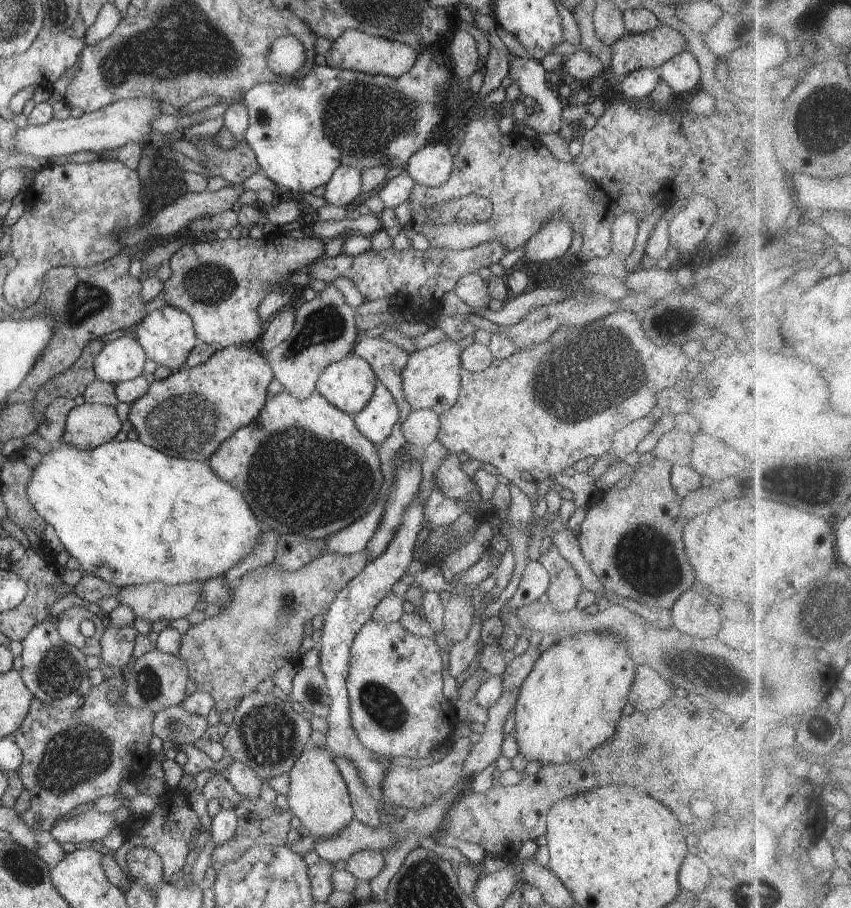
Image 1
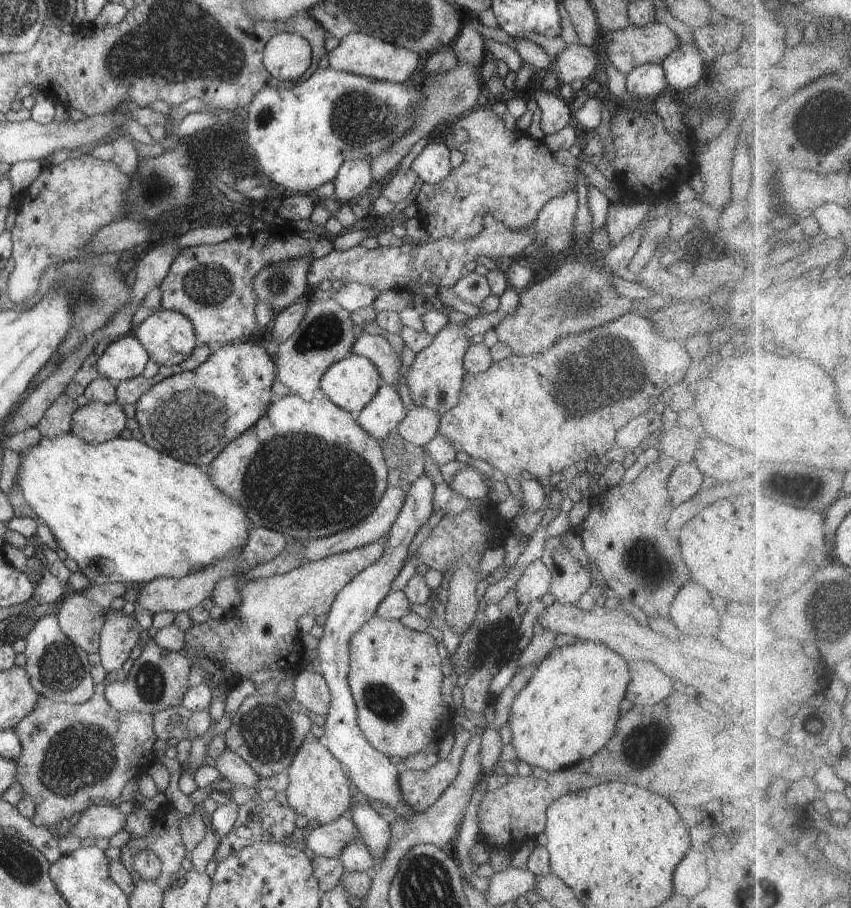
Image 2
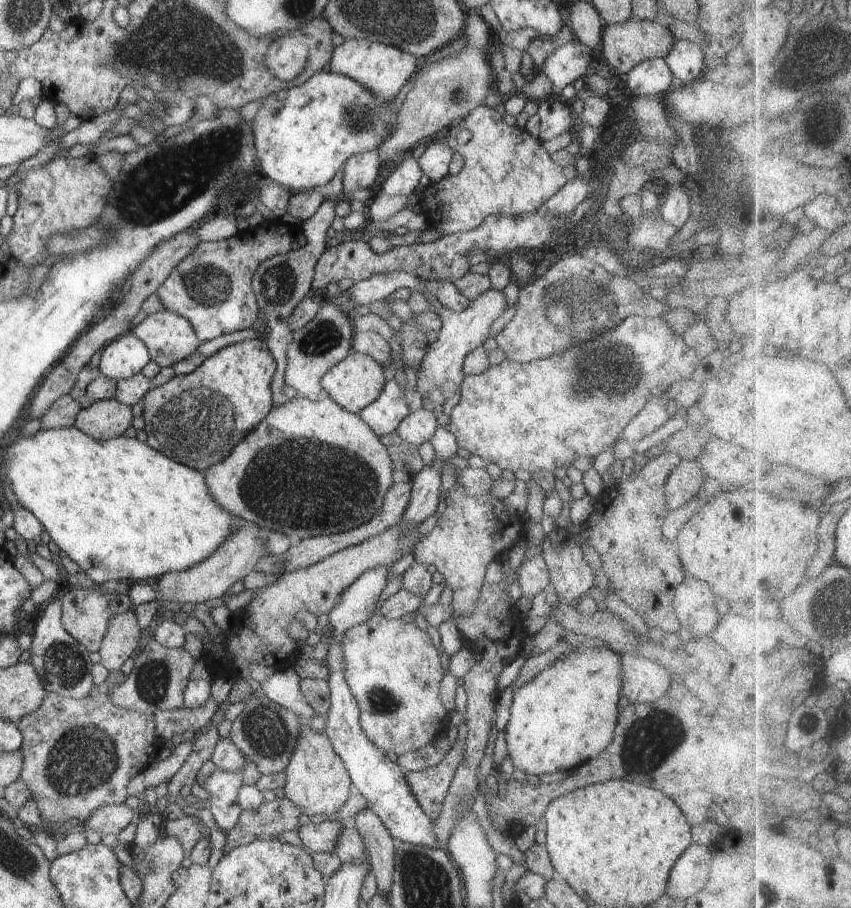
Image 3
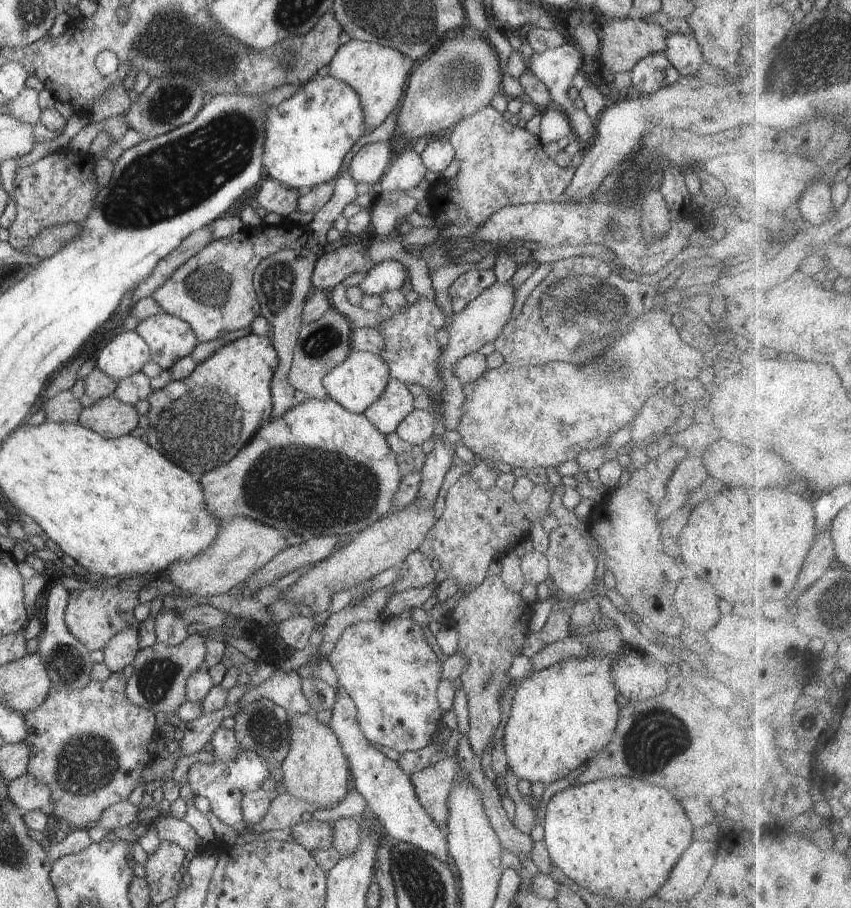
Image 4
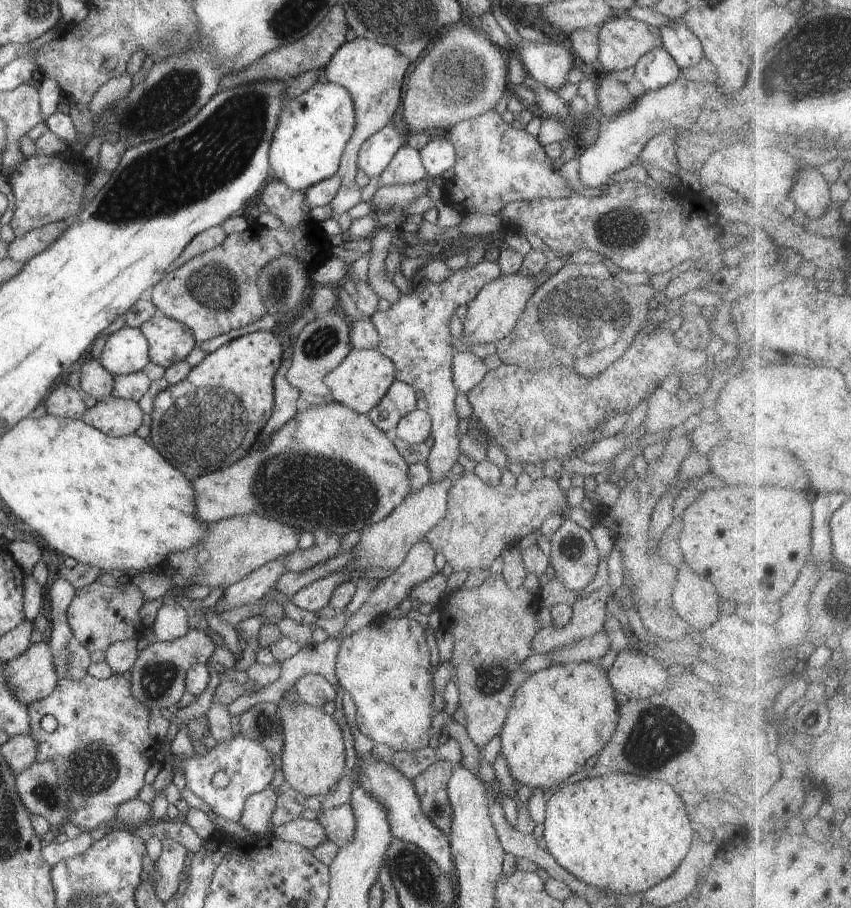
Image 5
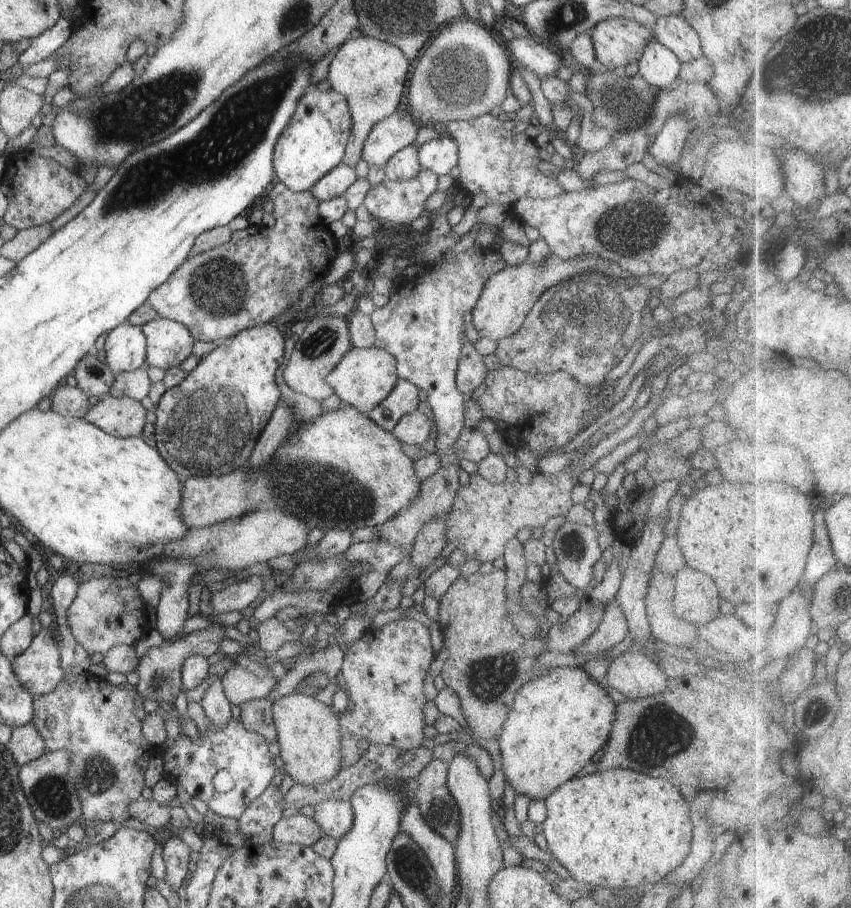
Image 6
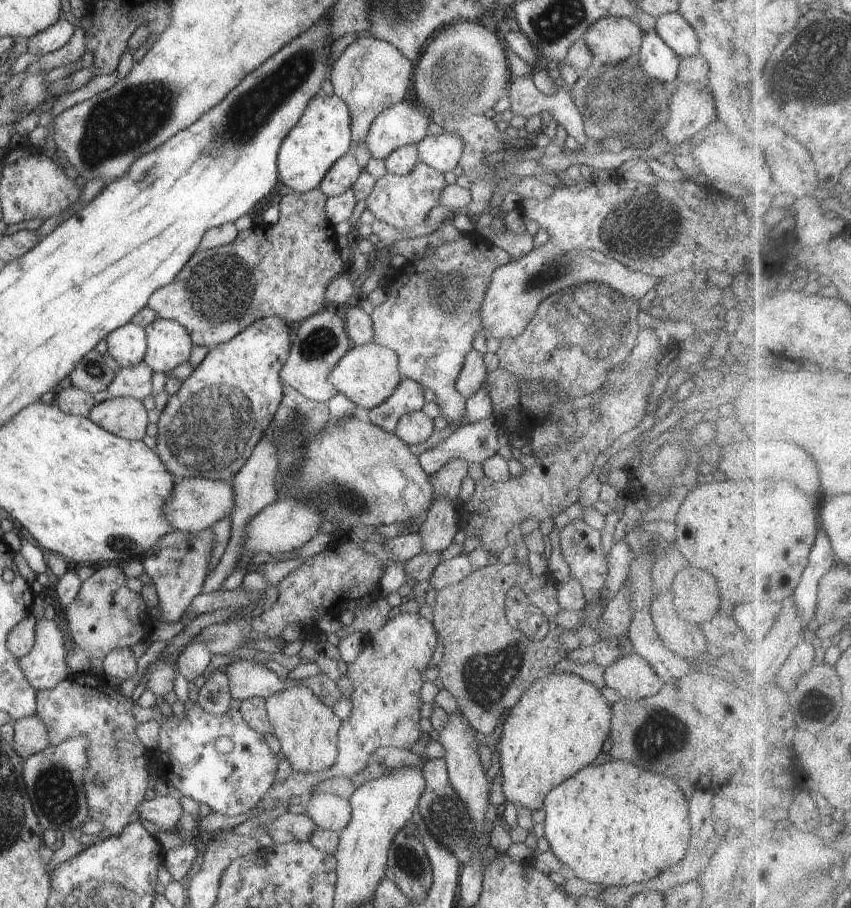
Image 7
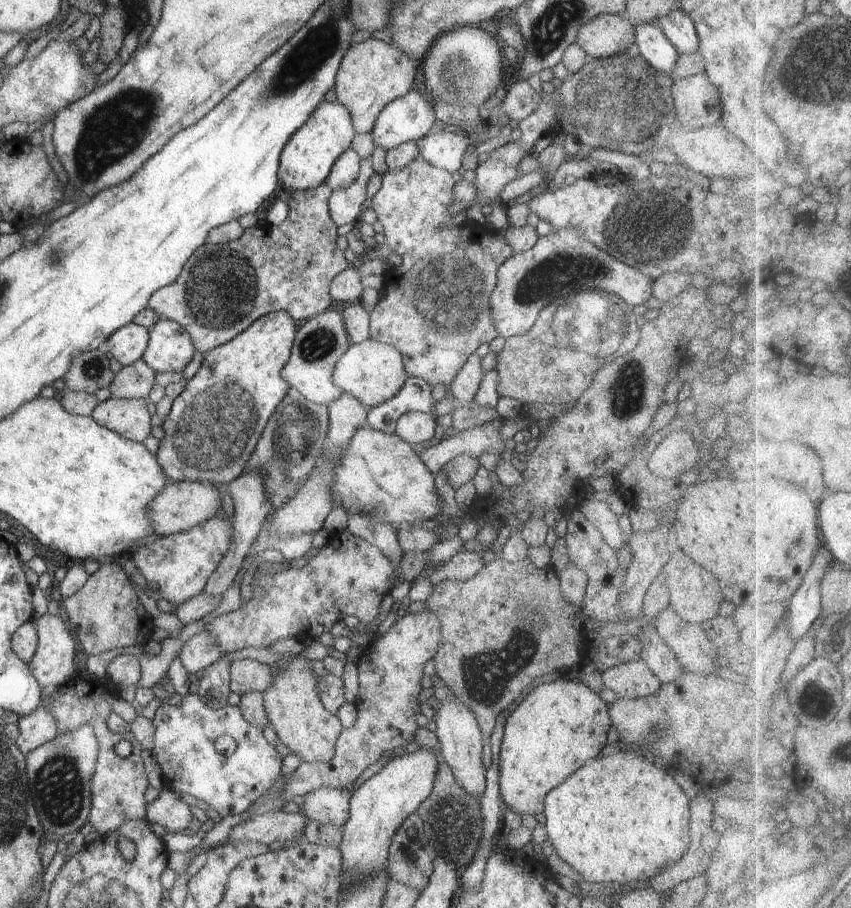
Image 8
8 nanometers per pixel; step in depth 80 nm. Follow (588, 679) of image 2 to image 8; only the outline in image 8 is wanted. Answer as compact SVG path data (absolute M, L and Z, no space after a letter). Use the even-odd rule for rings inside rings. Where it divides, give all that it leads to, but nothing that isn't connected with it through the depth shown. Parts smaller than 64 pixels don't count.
M560 676L534 688L508 716L504 724L504 738L499 753L499 792L508 808L518 815L536 816L544 810L544 800L554 788L567 780L580 766L600 756L607 746L607 738L612 730L609 706L599 694L590 690L581 680L571 676Z

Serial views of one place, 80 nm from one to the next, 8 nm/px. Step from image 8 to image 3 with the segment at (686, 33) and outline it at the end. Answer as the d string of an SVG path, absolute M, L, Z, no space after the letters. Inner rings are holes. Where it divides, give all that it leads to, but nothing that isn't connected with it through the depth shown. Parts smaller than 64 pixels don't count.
M676 39L664 60L678 83L689 84L708 74L702 47L685 39Z

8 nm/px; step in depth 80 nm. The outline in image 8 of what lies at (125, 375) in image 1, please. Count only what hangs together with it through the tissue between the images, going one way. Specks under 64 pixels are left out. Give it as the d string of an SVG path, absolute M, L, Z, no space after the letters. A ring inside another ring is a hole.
M129 323L116 330L106 342L113 358L122 367L125 367L143 359L144 352L148 347L148 340L149 335L146 328L135 323Z

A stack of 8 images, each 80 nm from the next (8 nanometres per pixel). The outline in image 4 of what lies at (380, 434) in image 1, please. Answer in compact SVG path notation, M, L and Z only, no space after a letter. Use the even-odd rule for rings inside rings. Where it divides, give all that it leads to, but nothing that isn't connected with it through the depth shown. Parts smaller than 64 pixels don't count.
M390 378L380 399L363 414L381 434L388 435L395 433L400 422L414 410L414 397L407 385Z

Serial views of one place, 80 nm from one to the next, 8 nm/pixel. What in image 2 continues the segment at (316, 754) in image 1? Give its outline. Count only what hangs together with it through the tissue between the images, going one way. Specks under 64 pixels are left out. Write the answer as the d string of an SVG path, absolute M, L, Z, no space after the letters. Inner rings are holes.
M307 737L298 748L296 756L287 769L290 784L286 788L288 805L298 814L307 818L310 825L322 825L346 816L353 798L352 783L343 772L342 764L332 756L321 739Z

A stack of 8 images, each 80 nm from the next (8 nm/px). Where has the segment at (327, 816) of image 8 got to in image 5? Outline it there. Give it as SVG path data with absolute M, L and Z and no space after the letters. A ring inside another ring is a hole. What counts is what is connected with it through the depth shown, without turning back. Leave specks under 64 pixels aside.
M349 803L334 806L334 808L324 808L324 812L318 813L317 820L324 826L327 839L339 848L344 848L344 844L352 840L356 824L353 809Z

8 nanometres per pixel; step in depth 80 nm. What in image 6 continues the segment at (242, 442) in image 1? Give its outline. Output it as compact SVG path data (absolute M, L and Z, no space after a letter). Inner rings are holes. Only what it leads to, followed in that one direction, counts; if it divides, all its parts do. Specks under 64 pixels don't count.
M342 406L326 411L320 418L300 424L300 432L292 434L276 450L269 466L248 470L240 466L222 476L190 476L182 481L182 502L178 506L180 518L188 528L206 528L230 519L241 518L258 510L282 510L304 520L311 528L328 531L331 528L355 531L367 526L382 526L398 512L404 512L422 488L416 476L414 461L403 450L404 446L390 431L379 428L355 407Z

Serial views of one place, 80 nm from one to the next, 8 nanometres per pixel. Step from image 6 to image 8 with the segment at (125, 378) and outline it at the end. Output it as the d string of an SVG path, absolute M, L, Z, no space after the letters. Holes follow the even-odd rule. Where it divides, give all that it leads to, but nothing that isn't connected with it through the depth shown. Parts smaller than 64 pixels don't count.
M143 359L126 365L113 376L111 397L116 399L146 399L155 384L156 373Z

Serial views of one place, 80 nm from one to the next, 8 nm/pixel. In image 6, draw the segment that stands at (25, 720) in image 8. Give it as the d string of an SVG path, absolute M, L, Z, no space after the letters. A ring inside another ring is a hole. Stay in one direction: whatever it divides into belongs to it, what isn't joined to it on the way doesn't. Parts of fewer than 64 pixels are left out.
M28 722L24 726L16 726L13 729L10 741L5 745L8 752L14 756L18 767L37 760L45 754L44 738L40 736L38 728Z

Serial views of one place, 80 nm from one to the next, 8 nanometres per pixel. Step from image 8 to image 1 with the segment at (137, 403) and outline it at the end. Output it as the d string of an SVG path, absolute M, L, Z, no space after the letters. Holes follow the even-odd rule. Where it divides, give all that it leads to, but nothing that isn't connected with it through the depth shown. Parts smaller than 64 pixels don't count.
M85 402L69 412L61 440L80 450L93 449L113 441L121 426L114 407Z

